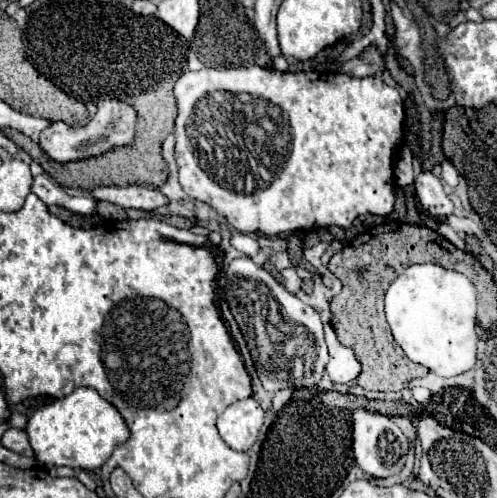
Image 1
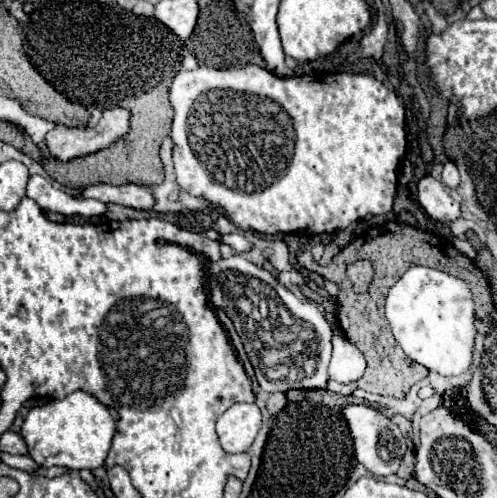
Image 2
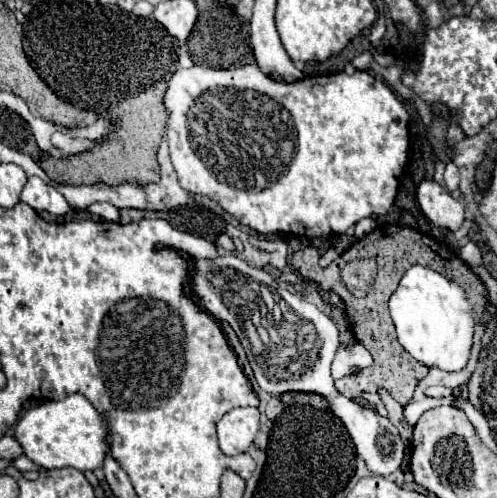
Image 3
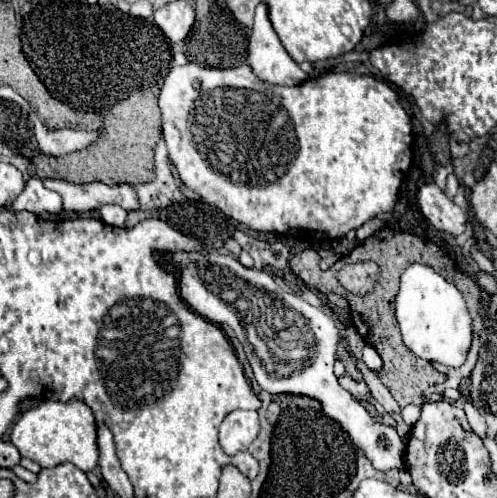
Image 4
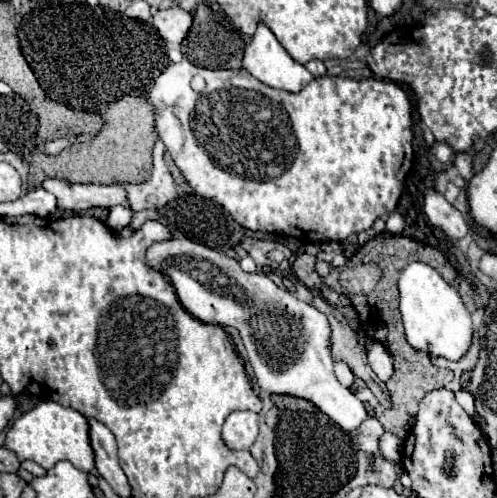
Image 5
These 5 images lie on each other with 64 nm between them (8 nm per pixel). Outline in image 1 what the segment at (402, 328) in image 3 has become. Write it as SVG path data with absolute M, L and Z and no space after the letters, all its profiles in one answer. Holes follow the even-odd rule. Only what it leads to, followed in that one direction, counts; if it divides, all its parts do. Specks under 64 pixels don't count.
M436 264L410 266L386 290L386 318L406 356L438 376L458 376L476 364L476 288L464 274Z

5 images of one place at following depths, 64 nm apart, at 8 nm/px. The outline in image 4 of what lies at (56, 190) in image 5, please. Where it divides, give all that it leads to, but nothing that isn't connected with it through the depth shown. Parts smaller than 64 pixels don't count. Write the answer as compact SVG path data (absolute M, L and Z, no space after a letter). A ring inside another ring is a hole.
M44 180L44 186L62 196L64 210L68 212L86 212L106 204L120 204L124 210L138 208L136 194L132 192L132 186L128 184L108 186L102 182L72 184L66 180Z

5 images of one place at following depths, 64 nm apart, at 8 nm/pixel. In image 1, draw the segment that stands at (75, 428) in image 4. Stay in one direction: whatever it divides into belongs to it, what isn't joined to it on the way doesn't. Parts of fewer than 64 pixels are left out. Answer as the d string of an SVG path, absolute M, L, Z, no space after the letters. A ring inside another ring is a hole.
M76 388L70 396L54 400L36 410L26 424L30 446L36 452L36 462L44 468L70 466L74 470L100 468L114 446L128 438L128 426L120 412L108 404L94 388Z

